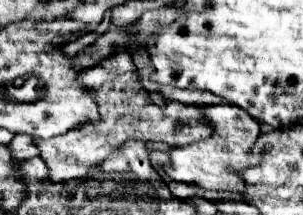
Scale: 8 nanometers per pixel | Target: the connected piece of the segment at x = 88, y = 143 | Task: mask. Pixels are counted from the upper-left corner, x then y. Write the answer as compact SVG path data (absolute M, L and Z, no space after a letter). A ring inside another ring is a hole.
M118 52L116 56L108 56L102 60L100 66L84 70L80 74L80 84L92 92L100 88L100 98L98 98L100 120L70 130L68 134L54 136L50 140L34 138L38 156L44 158L44 164L48 166L48 178L52 178L52 182L82 178L90 166L100 164L114 148L118 148L122 142L130 138L178 146L178 144L190 144L213 137L211 123L198 120L200 106L198 106L198 114L196 114L196 106L186 106L182 102L166 102L164 106L154 106L148 100L148 92L138 86L136 66L128 52ZM186 112L190 114L190 118L184 118Z

